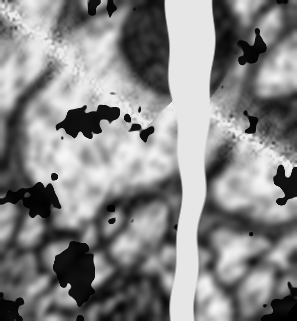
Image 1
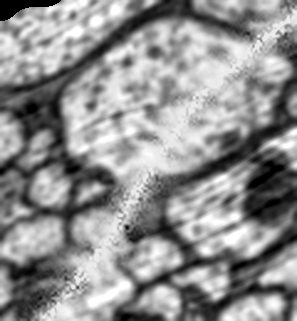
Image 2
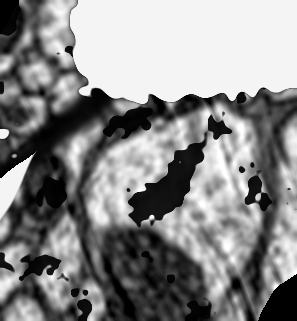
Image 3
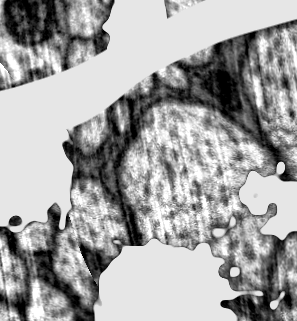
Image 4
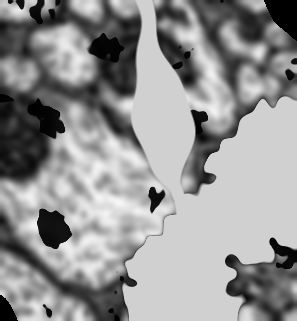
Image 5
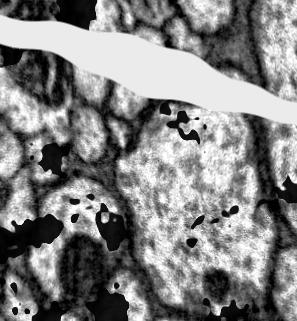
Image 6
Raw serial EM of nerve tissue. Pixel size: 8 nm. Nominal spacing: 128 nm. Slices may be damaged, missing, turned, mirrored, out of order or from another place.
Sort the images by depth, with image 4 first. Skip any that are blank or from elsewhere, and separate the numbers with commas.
4, 2, 6, 1, 5, 3

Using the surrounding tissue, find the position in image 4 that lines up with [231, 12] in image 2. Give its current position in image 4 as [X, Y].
[285, 280]

